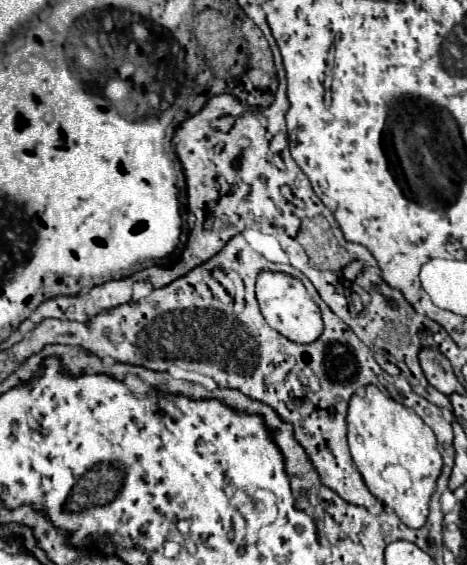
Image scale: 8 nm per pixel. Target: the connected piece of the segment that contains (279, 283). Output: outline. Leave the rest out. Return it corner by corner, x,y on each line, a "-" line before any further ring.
262,272
256,282
256,296
260,302
260,312
266,318
268,326
274,328
284,338
298,344
312,344
324,330
320,308
308,296
304,284
294,276
282,272

